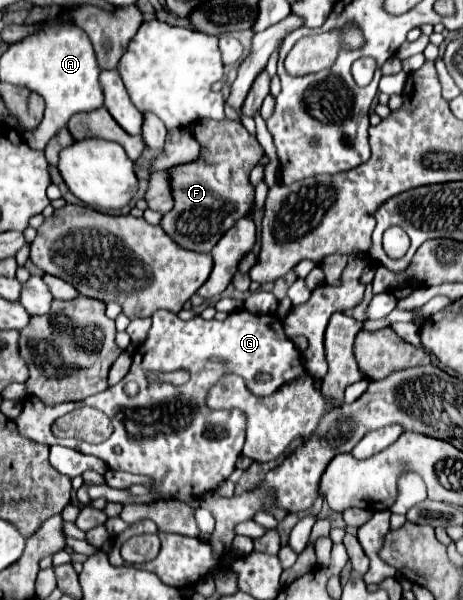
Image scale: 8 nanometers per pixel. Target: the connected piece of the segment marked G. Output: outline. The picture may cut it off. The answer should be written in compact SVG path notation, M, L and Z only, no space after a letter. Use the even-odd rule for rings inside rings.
M158 310L152 316L152 328L148 332L148 344L144 340L142 346L136 348L136 352L132 354L132 366L130 372L126 374L126 378L122 382L118 382L116 386L108 386L104 392L94 394L86 400L82 400L80 404L58 404L58 406L46 406L42 404L38 398L28 396L22 404L22 412L16 418L18 430L20 434L24 434L26 438L32 438L34 442L42 442L46 446L54 446L54 444L62 444L68 448L74 448L82 454L92 454L100 460L106 462L106 466L110 470L122 470L122 472L130 472L130 474L142 474L148 476L152 480L150 490L162 498L168 500L172 496L194 496L194 498L202 498L208 492L214 492L224 480L228 480L228 476L234 472L236 468L236 460L242 454L242 446L244 446L244 438L246 438L246 414L238 408L234 408L232 412L214 412L206 406L206 396L212 384L216 384L224 374L228 374L228 370L232 374L240 374L246 382L246 388L254 394L254 396L270 396L272 392L276 392L282 384L298 378L304 372L304 364L300 358L298 348L294 346L294 342L284 334L282 328L282 320L276 316L258 316L258 314L250 314L246 310L228 314L226 320L204 320L202 316L194 316L190 320L180 320L174 312L168 310ZM214 358L222 358L226 360L224 364L216 362ZM178 368L188 368L190 370L190 382L182 384L182 386L172 386L166 382L148 382L146 374L148 372L174 372ZM258 372L268 372L272 376L270 382L260 384L256 382L256 374ZM128 382L136 382L138 384L138 394L136 396L128 396L124 392L124 384ZM76 406L94 406L98 410L106 410L106 416L110 416L112 424L114 424L114 434L102 442L102 444L88 444L88 442L80 442L80 440L58 440L50 426L56 418L64 416L66 412L74 410ZM114 446L120 446L122 452L114 454Z

